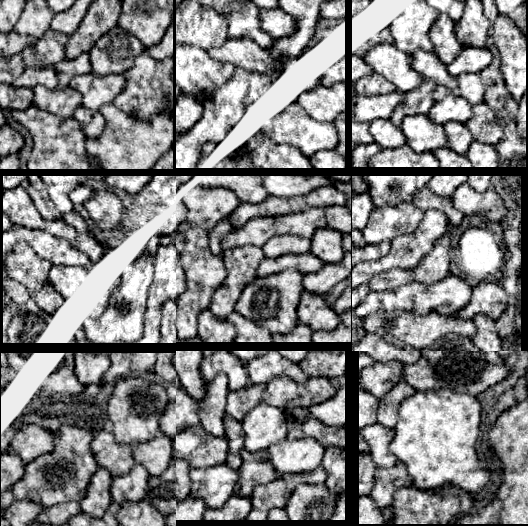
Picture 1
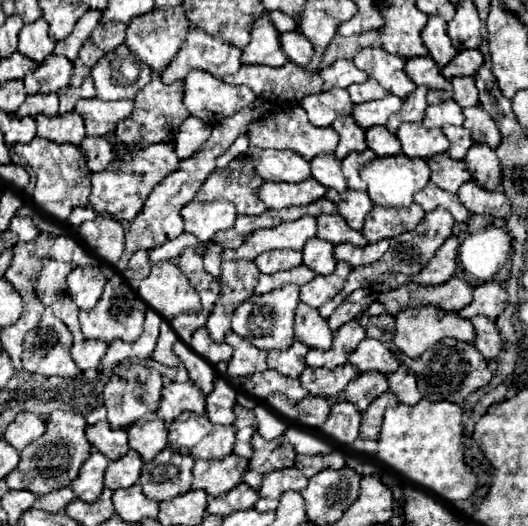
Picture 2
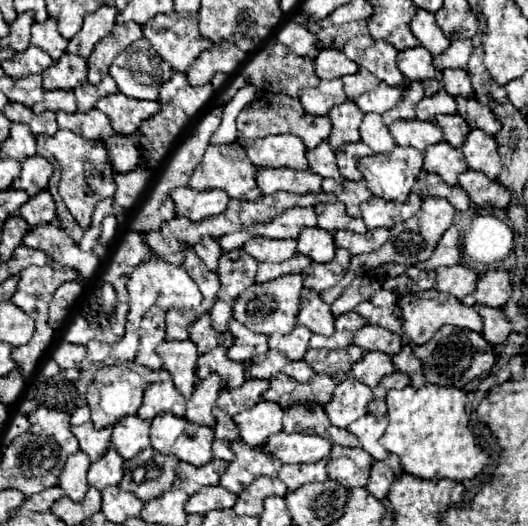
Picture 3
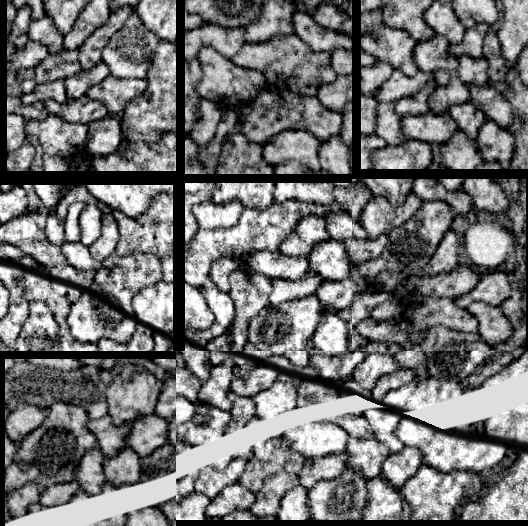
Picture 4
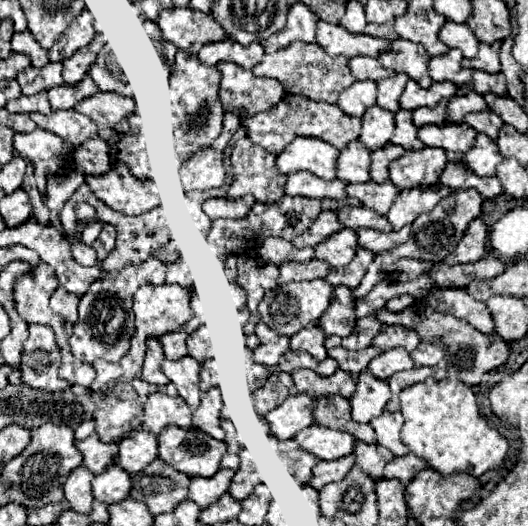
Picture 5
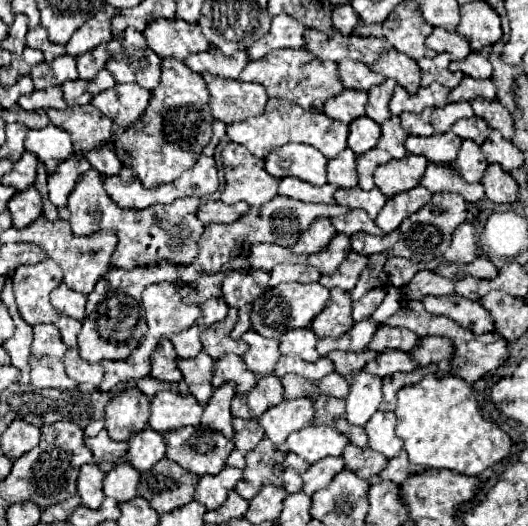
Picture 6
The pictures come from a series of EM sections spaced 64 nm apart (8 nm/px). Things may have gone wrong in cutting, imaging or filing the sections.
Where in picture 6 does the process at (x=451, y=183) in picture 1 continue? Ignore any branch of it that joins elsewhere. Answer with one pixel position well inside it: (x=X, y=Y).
(x=471, y=165)

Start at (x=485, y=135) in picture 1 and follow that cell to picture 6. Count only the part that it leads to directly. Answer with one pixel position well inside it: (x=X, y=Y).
(x=499, y=119)

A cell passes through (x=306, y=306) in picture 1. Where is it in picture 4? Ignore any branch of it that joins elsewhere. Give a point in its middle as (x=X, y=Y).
(x=331, y=336)

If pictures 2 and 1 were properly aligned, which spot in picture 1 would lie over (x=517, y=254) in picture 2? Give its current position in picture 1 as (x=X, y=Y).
(x=515, y=251)

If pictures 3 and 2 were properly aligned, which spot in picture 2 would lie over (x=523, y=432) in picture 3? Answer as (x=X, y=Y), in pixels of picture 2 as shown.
(x=521, y=445)

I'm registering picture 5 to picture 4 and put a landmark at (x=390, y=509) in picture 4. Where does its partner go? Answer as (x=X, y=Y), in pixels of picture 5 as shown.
(x=391, y=512)

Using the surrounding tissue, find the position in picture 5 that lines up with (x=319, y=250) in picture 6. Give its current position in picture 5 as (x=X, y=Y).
(x=328, y=246)

